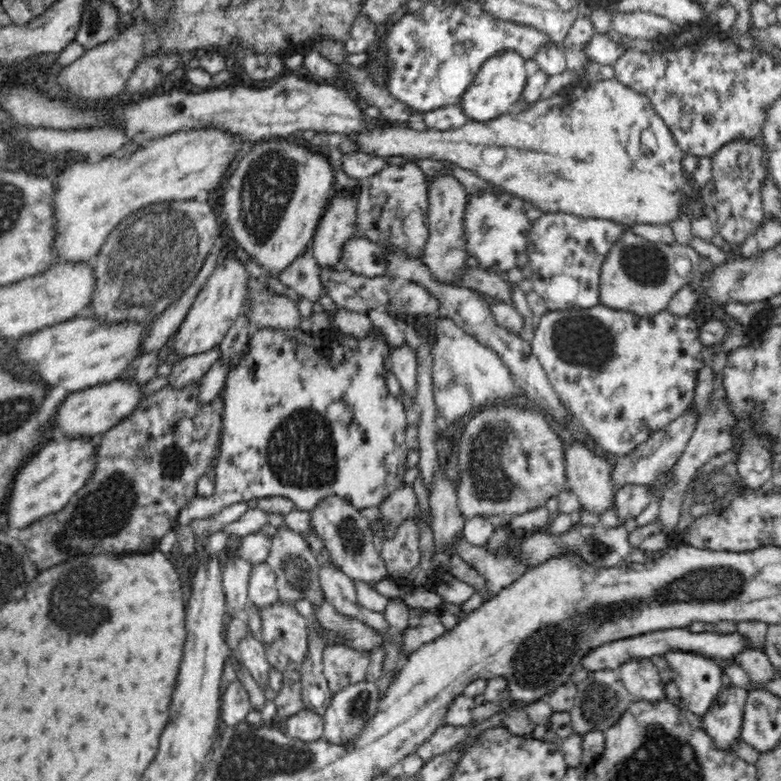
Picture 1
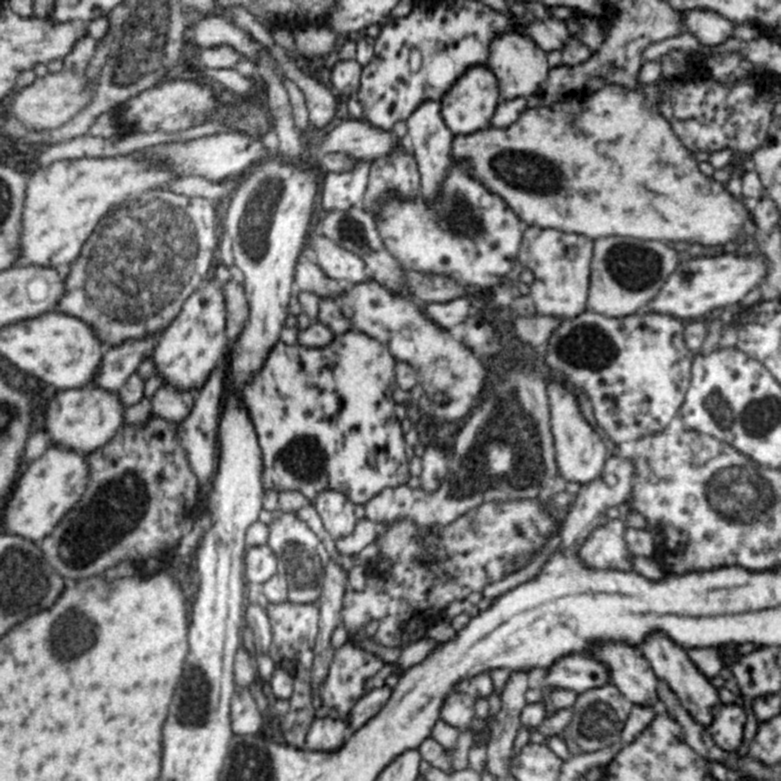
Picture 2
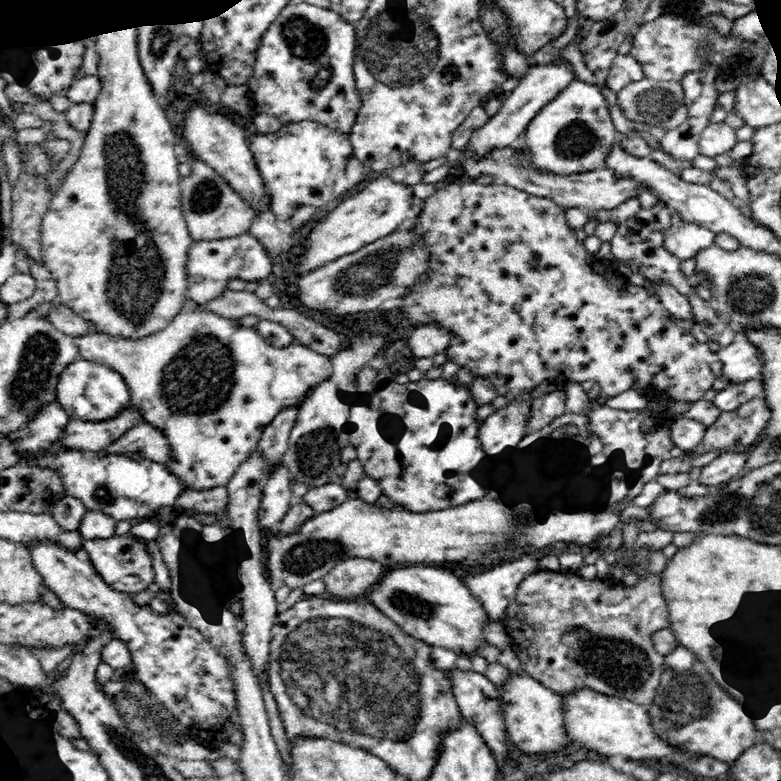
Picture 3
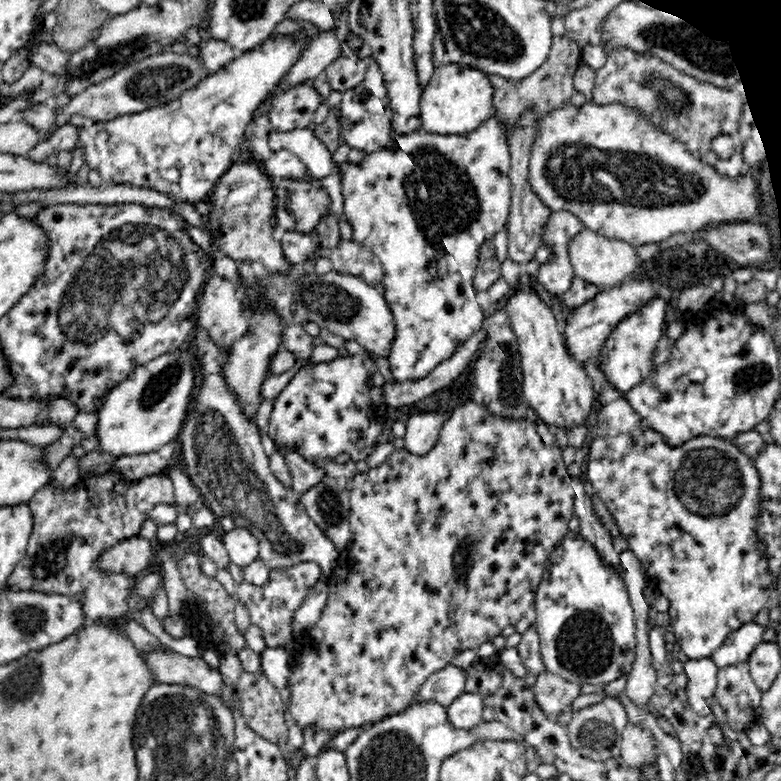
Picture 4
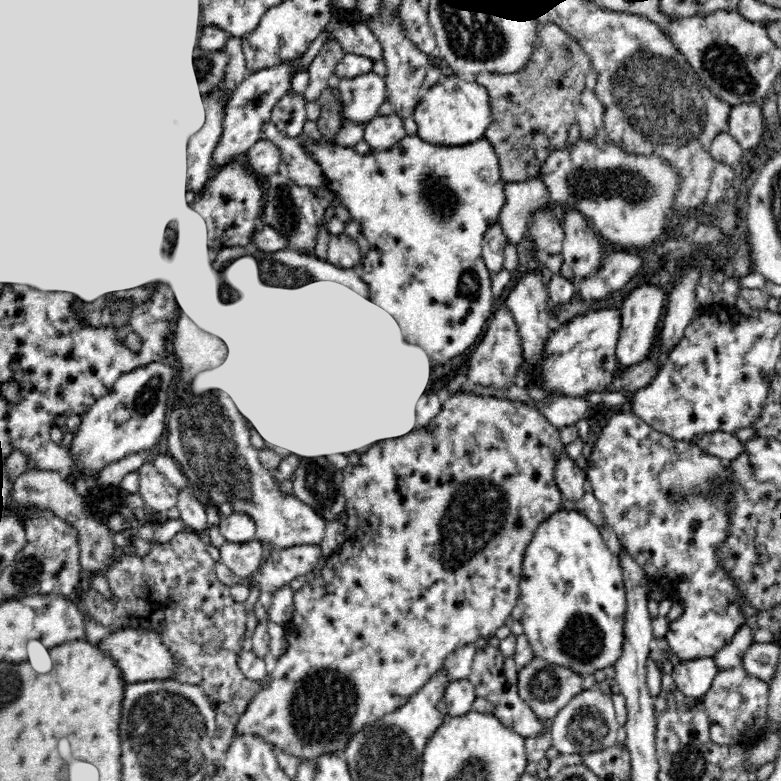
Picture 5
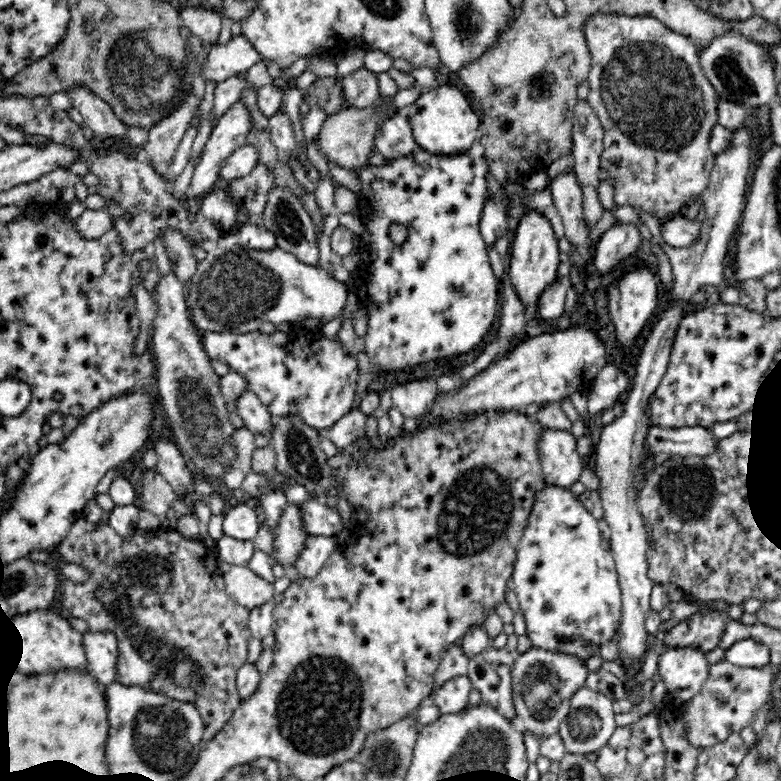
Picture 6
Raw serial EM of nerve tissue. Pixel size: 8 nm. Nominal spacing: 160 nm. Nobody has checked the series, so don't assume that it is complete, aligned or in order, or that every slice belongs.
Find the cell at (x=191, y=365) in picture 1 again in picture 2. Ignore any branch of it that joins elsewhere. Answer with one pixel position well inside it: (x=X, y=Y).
(x=168, y=403)

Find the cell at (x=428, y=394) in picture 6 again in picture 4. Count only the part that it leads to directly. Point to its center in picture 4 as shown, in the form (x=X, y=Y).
(x=422, y=433)

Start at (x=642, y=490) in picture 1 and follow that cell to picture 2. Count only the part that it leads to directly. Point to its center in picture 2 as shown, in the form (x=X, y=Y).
(x=605, y=550)

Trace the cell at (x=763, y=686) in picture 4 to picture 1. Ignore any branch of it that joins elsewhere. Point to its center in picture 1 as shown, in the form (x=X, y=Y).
(x=765, y=721)

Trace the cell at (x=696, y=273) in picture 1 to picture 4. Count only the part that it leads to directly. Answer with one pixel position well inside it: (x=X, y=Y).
(x=606, y=262)

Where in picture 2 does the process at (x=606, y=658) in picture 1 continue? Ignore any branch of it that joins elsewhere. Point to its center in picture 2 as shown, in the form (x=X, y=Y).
(x=576, y=673)

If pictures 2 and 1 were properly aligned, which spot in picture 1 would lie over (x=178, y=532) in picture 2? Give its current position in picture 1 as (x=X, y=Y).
(x=158, y=527)

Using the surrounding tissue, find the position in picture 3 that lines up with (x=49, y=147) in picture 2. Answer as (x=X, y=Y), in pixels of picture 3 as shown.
(x=254, y=778)

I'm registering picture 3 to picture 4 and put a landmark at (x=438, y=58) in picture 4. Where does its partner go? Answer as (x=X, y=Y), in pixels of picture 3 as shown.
(x=64, y=427)

